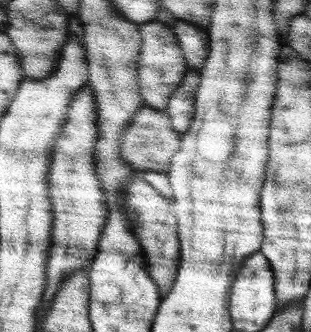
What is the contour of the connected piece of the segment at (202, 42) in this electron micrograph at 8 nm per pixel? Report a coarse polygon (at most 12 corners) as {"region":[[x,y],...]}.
{"region":[[181,19],[172,29],[191,69],[201,71],[209,54],[205,29]]}

